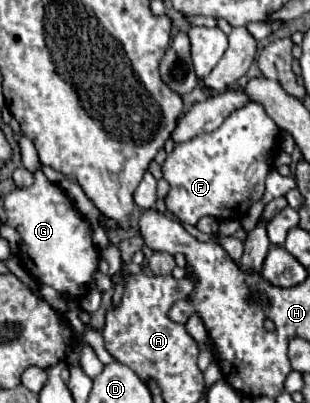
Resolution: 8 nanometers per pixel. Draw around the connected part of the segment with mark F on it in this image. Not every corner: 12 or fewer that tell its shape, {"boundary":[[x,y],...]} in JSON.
{"boundary":[[260,103],[178,143],[168,211],[244,219],[280,129]]}

